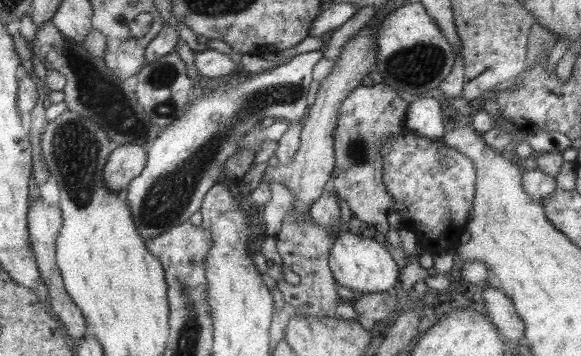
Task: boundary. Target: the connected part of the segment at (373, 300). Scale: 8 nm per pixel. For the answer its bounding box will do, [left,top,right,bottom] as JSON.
[353,293,397,328]

